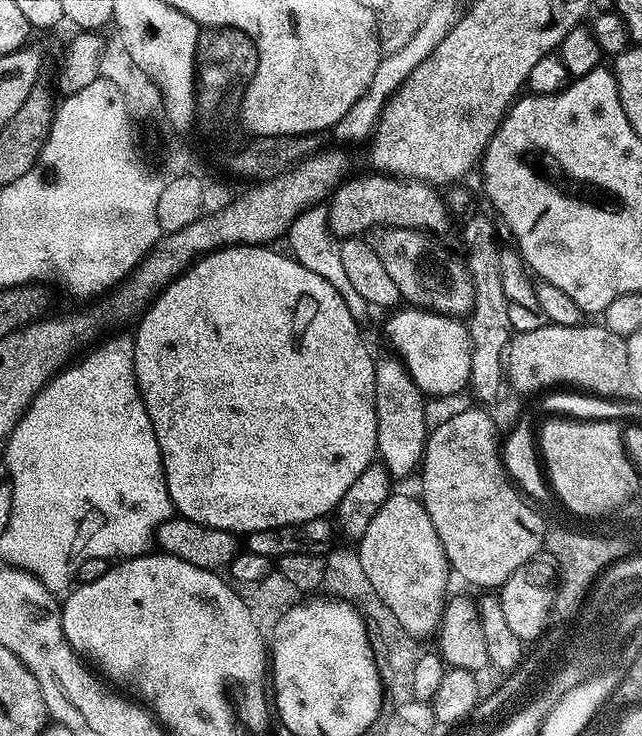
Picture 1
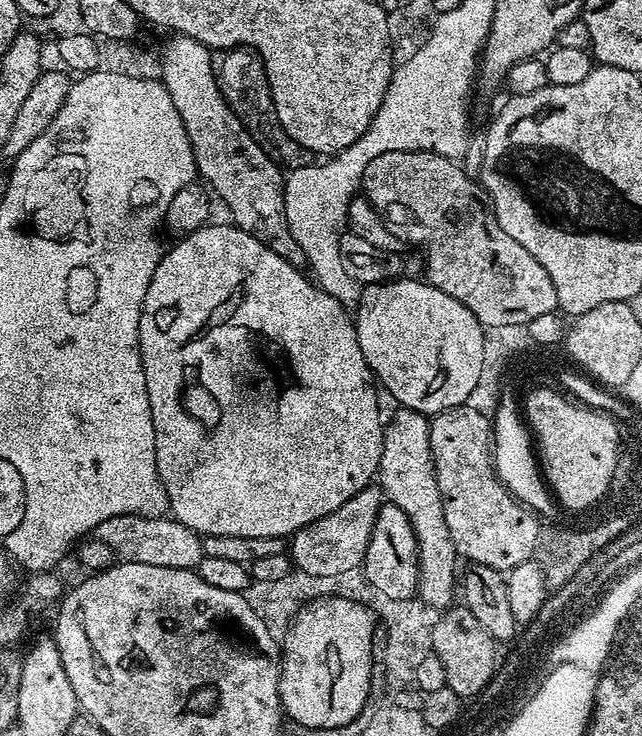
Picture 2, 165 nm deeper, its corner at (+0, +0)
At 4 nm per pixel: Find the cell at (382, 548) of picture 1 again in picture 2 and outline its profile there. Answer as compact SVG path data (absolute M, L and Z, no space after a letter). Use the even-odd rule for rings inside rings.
M390 502L384 503L378 514L378 522L374 522L374 534L370 534L370 546L366 550L362 570L368 581L378 586L378 590L382 590L382 594L387 594L389 598L410 599L417 595L420 586L420 550L416 545L416 534L407 514Z

